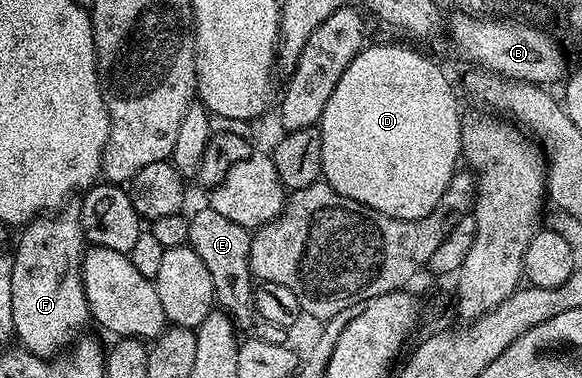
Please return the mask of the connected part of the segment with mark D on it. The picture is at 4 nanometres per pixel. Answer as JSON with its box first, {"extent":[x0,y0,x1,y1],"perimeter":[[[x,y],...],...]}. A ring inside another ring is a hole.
{"extent":[319,45,463,220],"perimeter":[[[366,45],[354,58],[351,64],[339,76],[339,84],[335,84],[335,92],[331,92],[331,100],[327,100],[327,108],[323,108],[323,116],[319,123],[321,131],[321,173],[324,181],[335,192],[363,204],[367,208],[375,208],[375,212],[383,212],[388,218],[399,220],[419,220],[427,216],[439,204],[443,192],[451,184],[453,175],[458,173],[461,158],[461,123],[463,113],[457,107],[457,94],[449,83],[449,78],[428,58],[409,46],[372,46]]]}

